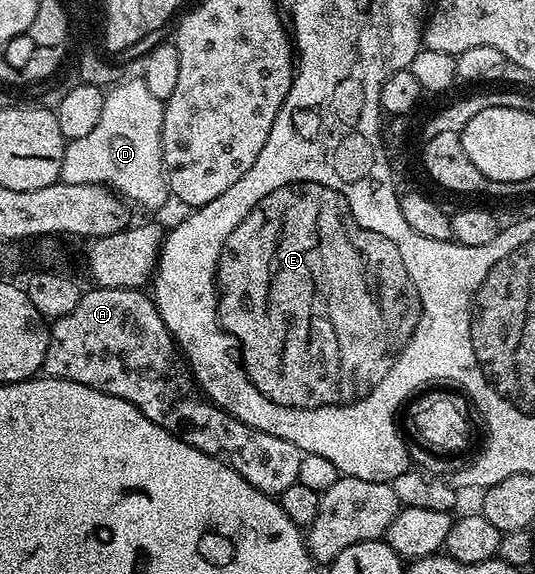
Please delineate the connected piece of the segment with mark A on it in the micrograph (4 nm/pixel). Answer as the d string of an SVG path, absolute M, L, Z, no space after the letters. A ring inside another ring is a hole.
M86 288L75 311L52 322L43 373L46 377L83 383L83 387L91 387L103 395L115 395L131 403L136 409L143 411L143 415L147 415L151 423L163 427L163 431L175 435L183 443L230 465L232 469L239 471L239 475L243 475L243 479L247 479L247 483L251 483L251 487L259 491L280 495L287 491L287 487L297 484L299 463L303 456L301 450L295 447L295 443L287 443L287 439L267 435L235 419L207 400L206 394L193 380L188 361L167 331L167 323L163 323L157 305L148 292L139 289Z

